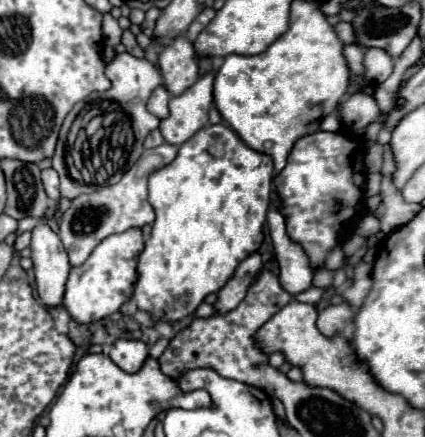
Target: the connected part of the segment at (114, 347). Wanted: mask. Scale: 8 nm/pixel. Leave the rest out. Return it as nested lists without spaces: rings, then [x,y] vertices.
[[[116,339],[110,345],[108,357],[124,371],[136,373],[148,359],[148,345],[138,339]]]

